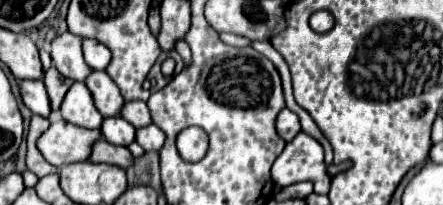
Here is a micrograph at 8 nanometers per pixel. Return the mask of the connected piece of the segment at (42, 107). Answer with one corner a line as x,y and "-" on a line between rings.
24,81
22,85
22,101
24,105
40,117
50,117
50,97
42,81

